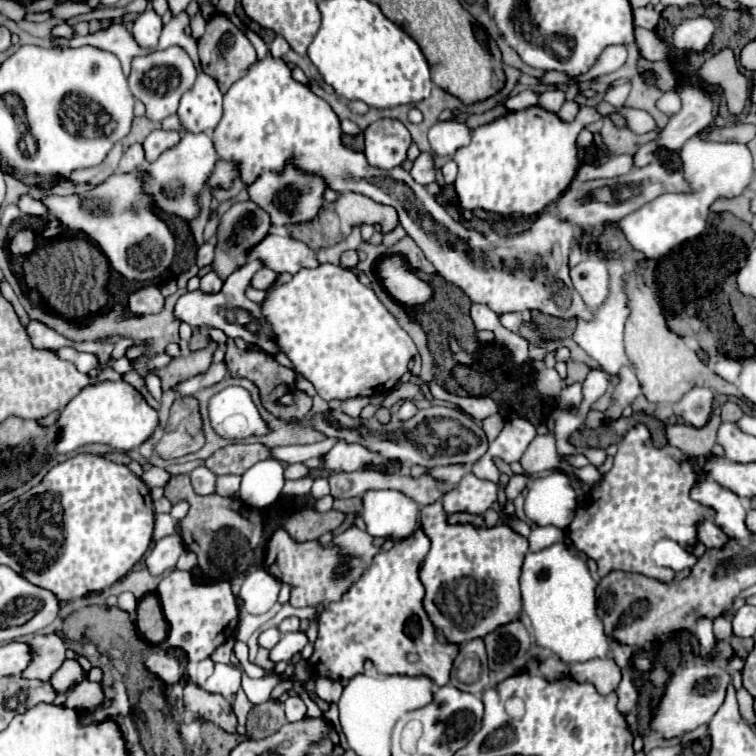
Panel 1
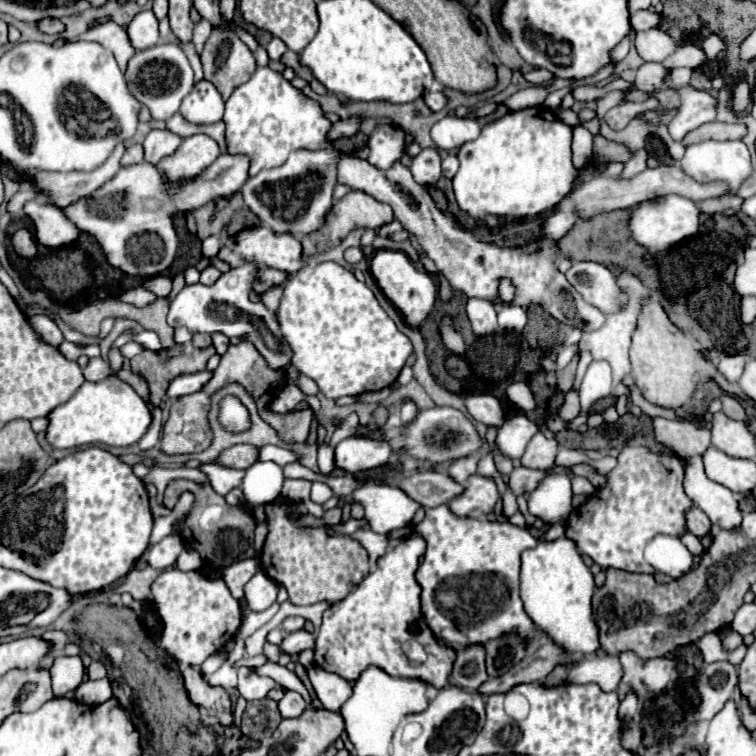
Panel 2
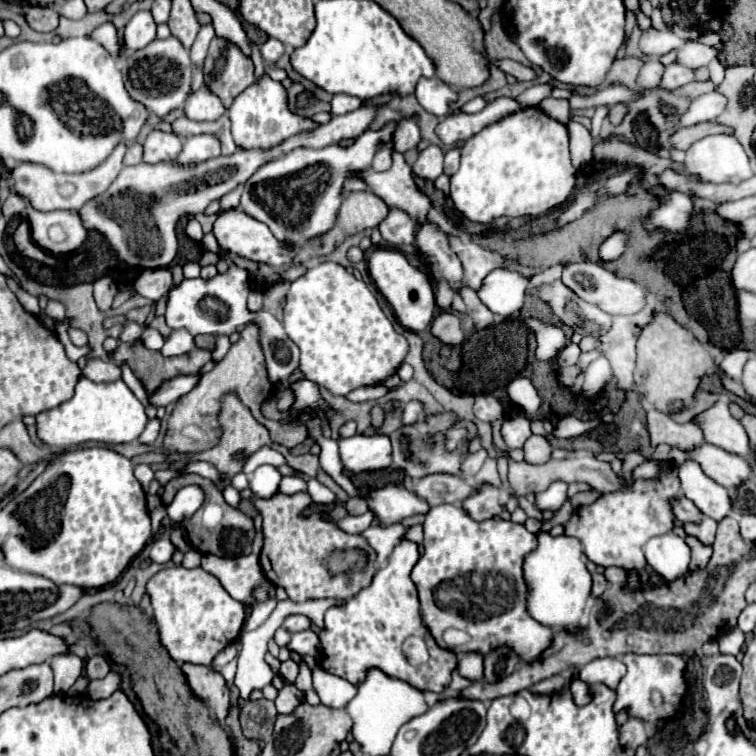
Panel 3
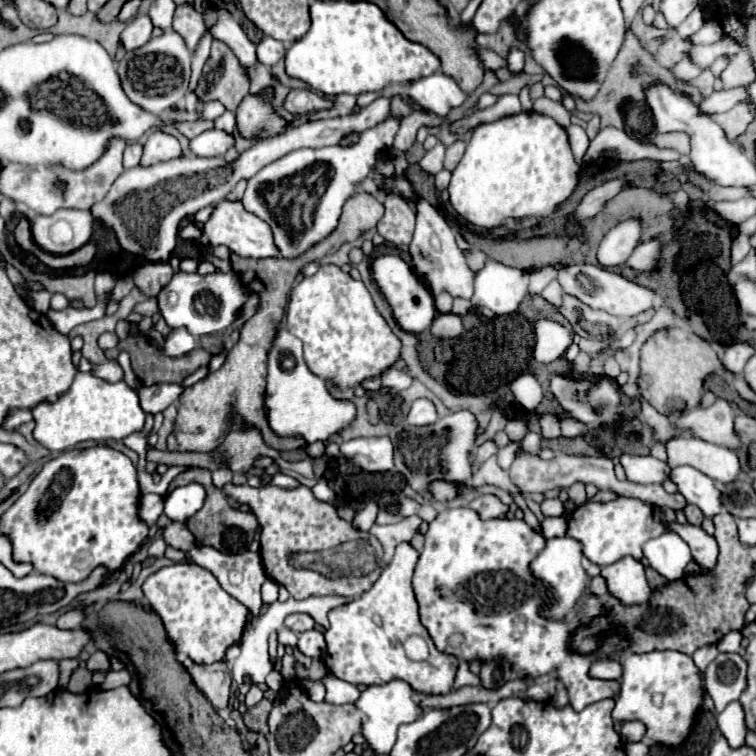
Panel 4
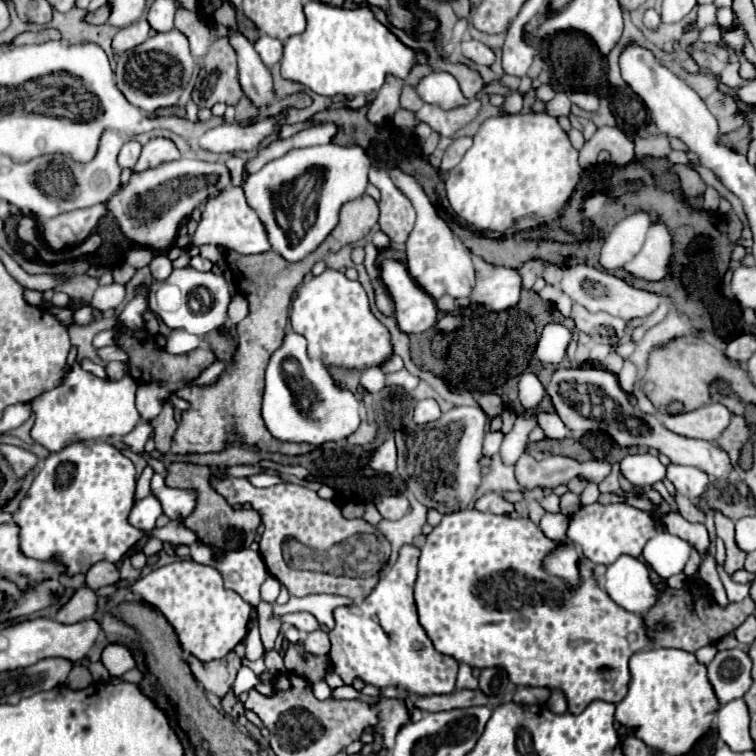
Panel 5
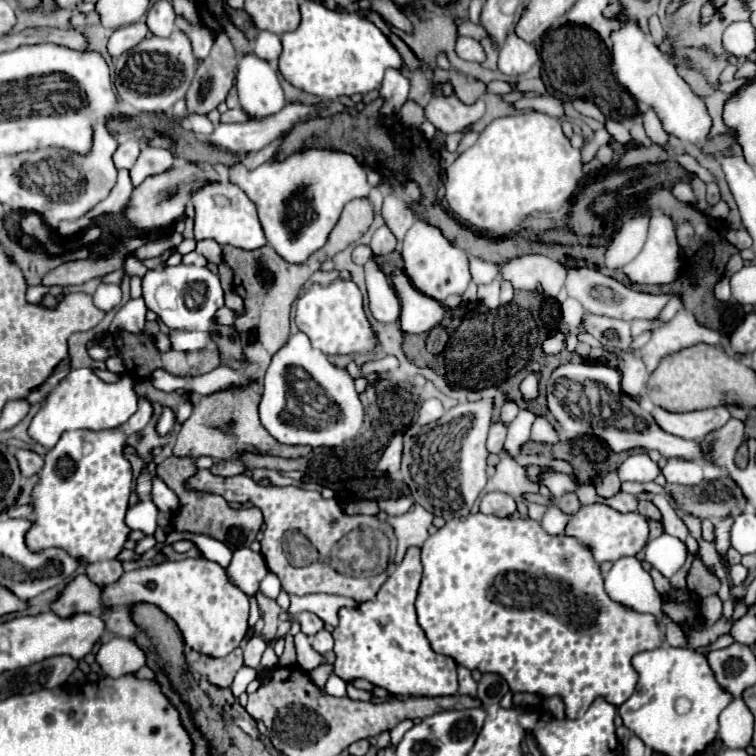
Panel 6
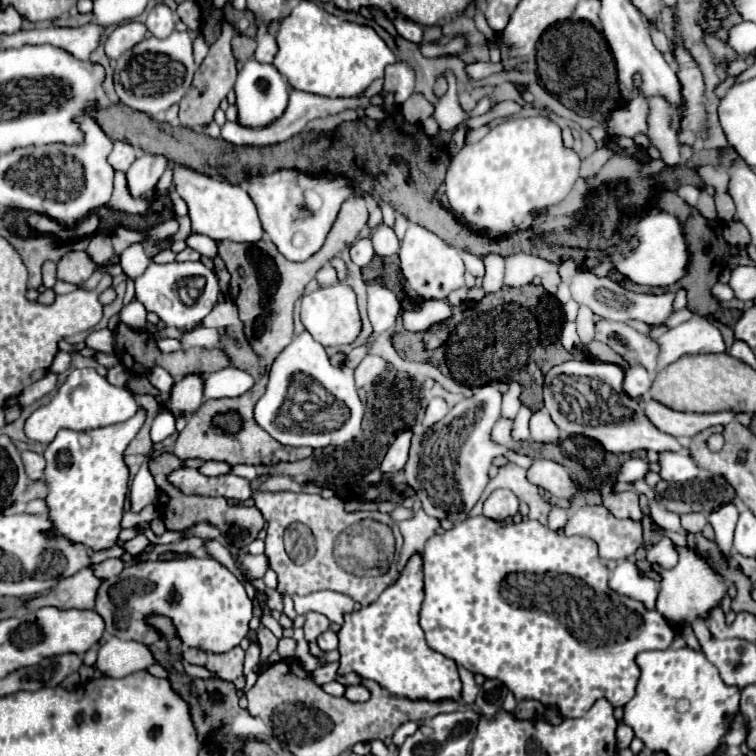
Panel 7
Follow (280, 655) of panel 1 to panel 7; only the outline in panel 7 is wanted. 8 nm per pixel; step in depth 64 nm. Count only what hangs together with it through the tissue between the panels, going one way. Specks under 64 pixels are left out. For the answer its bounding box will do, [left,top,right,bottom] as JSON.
[316,630,336,650]

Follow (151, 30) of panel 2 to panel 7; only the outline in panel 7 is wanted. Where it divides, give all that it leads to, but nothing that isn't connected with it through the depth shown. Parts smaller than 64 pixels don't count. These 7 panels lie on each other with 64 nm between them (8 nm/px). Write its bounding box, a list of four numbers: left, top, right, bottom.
[106,22,146,60]

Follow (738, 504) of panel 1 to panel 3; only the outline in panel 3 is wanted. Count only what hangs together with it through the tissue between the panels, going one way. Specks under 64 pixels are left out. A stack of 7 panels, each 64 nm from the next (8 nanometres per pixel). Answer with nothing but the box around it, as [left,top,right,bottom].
[678,460,732,522]

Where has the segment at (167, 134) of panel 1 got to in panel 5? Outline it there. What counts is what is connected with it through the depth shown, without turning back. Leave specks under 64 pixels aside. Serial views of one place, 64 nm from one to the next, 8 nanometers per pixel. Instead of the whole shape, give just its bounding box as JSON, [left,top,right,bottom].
[134,138,180,172]

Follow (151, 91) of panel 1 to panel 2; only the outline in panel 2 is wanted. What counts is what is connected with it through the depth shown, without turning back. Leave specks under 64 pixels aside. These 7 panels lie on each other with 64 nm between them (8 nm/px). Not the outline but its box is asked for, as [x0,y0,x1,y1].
[126,44,194,120]

